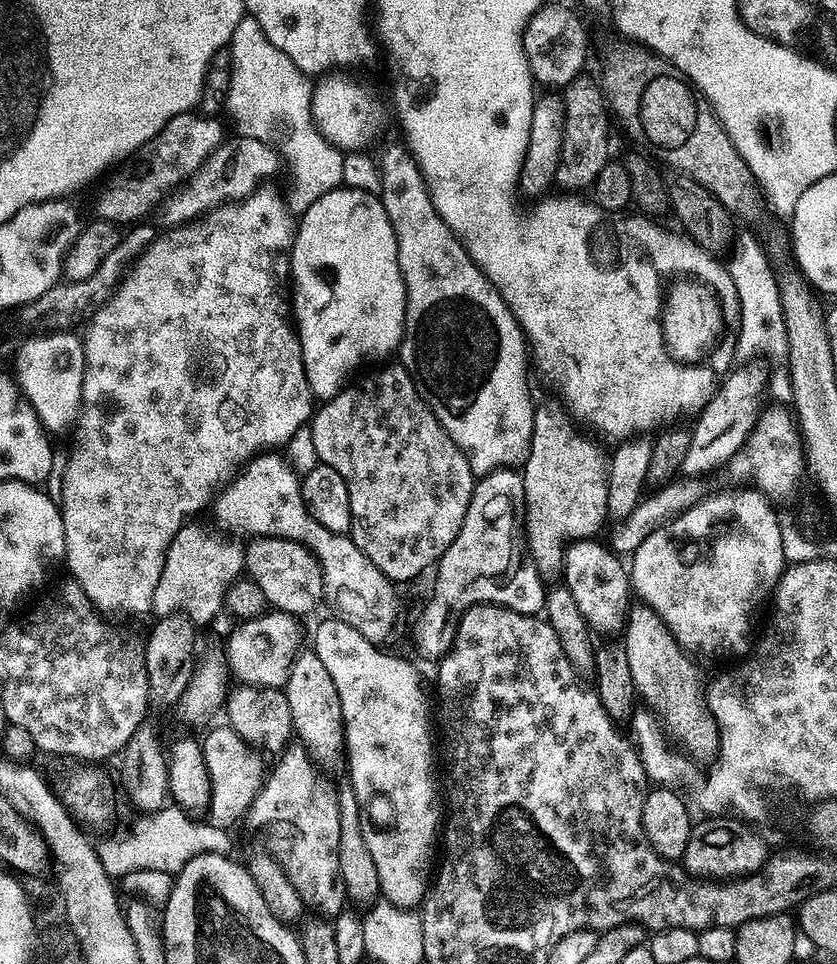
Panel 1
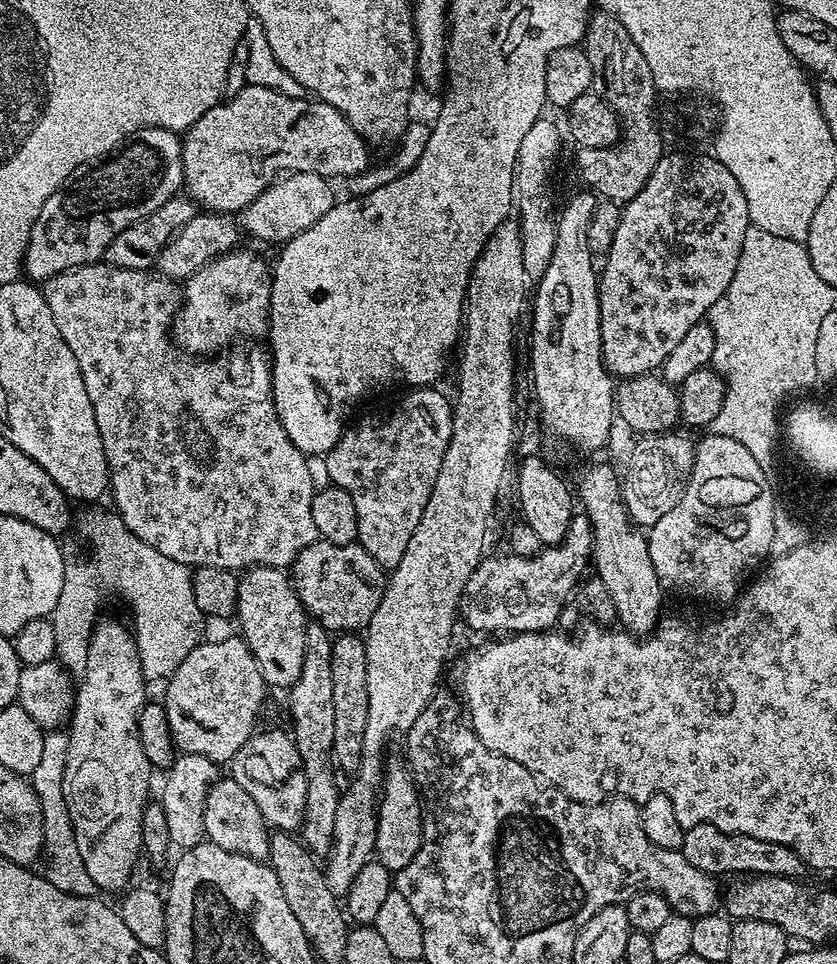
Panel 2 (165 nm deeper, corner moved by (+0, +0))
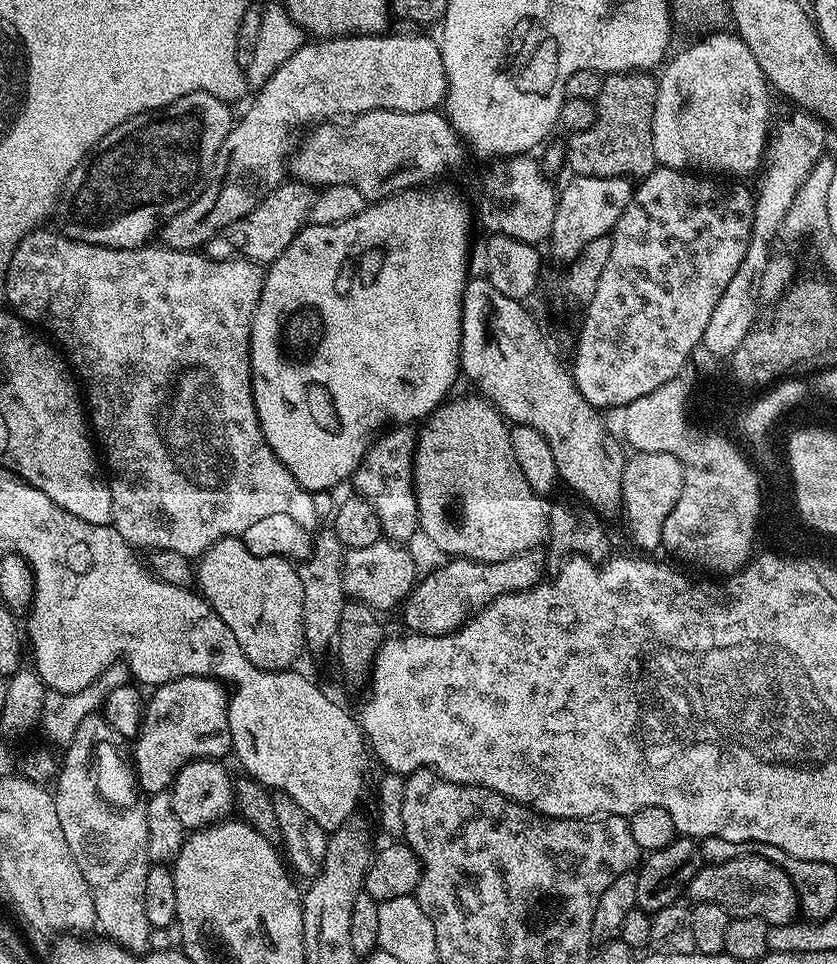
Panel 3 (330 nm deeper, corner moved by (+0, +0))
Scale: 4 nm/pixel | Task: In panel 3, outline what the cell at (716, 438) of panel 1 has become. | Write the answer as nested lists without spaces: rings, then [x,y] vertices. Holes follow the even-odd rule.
[[[640,450],[636,457],[624,465],[622,478],[622,498],[624,507],[622,516],[628,519],[628,532],[640,548],[661,547],[660,539],[666,518],[678,502],[684,485],[684,468],[680,460],[671,452],[659,450]]]

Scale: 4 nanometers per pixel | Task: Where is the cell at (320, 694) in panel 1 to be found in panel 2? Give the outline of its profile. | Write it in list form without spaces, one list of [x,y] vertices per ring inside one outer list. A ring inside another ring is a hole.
[[[254,567],[239,577],[235,615],[240,618],[239,635],[260,664],[265,685],[281,690],[291,688],[302,674],[302,654],[306,650],[306,629],[310,620],[289,573],[283,568]]]

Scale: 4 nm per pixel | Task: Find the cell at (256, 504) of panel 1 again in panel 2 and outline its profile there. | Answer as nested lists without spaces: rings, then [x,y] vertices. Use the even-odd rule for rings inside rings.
[[[97,262],[94,264],[83,264],[77,268],[71,268],[65,272],[59,272],[56,276],[50,277],[43,281],[42,291],[46,298],[46,306],[50,306],[50,314],[54,314],[54,323],[58,326],[58,334],[62,334],[62,338],[66,342],[66,346],[70,346],[70,350],[74,354],[74,358],[78,358],[78,370],[82,370],[82,382],[86,382],[86,394],[90,394],[90,406],[94,406],[94,422],[98,422],[98,434],[102,438],[102,450],[106,454],[106,462],[108,463],[108,474],[110,477],[110,496],[116,499],[114,504],[115,511],[119,512],[122,522],[126,522],[126,526],[138,538],[142,538],[142,542],[146,542],[146,546],[154,546],[154,550],[158,550],[158,554],[166,554],[166,558],[170,558],[174,562],[182,562],[191,566],[193,569],[200,567],[222,567],[231,570],[247,570],[254,567],[262,568],[283,568],[287,569],[292,561],[303,548],[315,544],[318,537],[316,535],[316,527],[314,526],[314,514],[310,514],[310,506],[312,505],[312,497],[314,495],[314,487],[312,488],[312,472],[308,469],[310,464],[309,457],[299,452],[294,446],[294,442],[290,442],[290,438],[286,434],[286,430],[282,426],[282,422],[276,413],[276,407],[272,401],[272,390],[270,387],[270,364],[267,359],[264,360],[260,356],[252,356],[248,360],[248,368],[252,373],[248,376],[245,384],[239,384],[238,381],[232,380],[232,376],[220,364],[215,364],[212,358],[193,358],[191,355],[185,354],[175,343],[174,345],[168,341],[168,327],[173,327],[174,321],[178,316],[178,309],[182,303],[181,293],[178,291],[177,285],[173,281],[159,275],[153,276],[145,270],[126,270],[119,268],[107,262]]]

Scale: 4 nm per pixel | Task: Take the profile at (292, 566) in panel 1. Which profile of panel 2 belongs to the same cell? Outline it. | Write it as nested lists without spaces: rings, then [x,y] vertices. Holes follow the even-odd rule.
[[[317,539],[315,544],[303,548],[292,561],[290,579],[305,613],[315,623],[323,625],[332,634],[355,633],[357,630],[367,629],[370,618],[374,618],[374,610],[378,610],[378,602],[382,602],[386,570],[378,561],[370,558],[370,554],[358,542],[332,544],[328,540]]]

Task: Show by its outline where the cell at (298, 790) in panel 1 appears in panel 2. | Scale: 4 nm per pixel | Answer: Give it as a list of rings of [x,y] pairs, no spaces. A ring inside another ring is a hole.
[[[315,622],[309,623],[306,629],[306,650],[302,654],[302,674],[298,674],[298,682],[294,682],[291,688],[287,689],[289,704],[288,710],[292,714],[292,728],[290,727],[290,735],[296,742],[296,749],[300,752],[300,757],[304,760],[304,772],[308,775],[308,797],[306,798],[306,806],[304,807],[304,822],[302,825],[302,839],[304,845],[310,849],[317,857],[327,857],[328,851],[332,848],[332,835],[334,834],[334,814],[338,814],[338,802],[340,801],[341,789],[336,788],[336,780],[332,777],[334,773],[334,761],[332,757],[332,747],[334,746],[334,705],[333,705],[333,671],[331,670],[331,648],[333,637],[330,635],[327,628]]]

